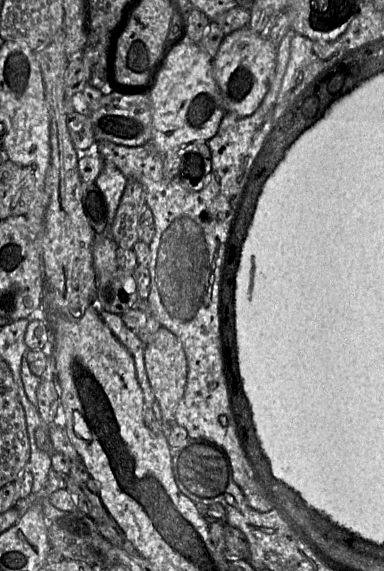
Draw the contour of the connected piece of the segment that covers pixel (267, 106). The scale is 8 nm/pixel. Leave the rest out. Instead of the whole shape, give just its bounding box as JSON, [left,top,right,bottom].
[95,29,295,513]

